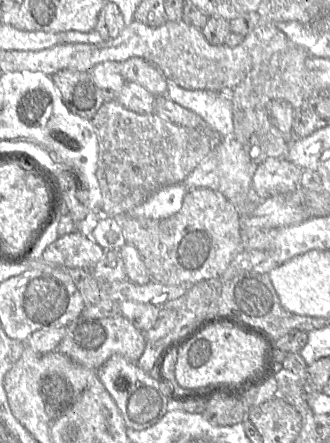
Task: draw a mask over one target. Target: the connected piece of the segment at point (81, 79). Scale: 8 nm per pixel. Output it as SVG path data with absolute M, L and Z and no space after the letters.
M60 70L51 76L66 107L91 120L106 101L90 71Z

